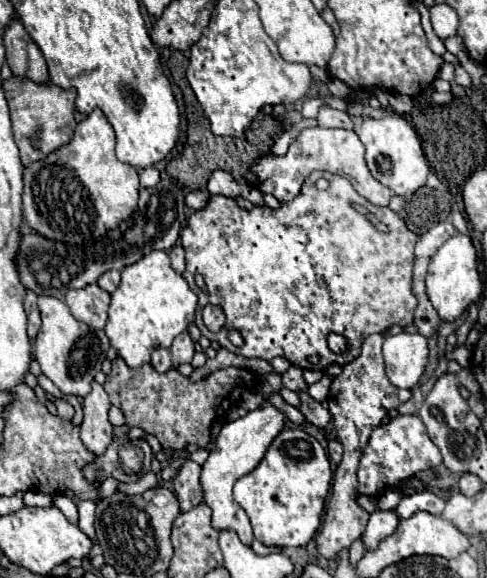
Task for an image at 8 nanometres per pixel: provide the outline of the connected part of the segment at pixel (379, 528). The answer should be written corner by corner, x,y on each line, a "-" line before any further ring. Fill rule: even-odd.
377,510
371,514
369,524
363,532
363,542
365,548
375,548
383,538
387,538
389,534
395,532
399,524
399,516
395,510

